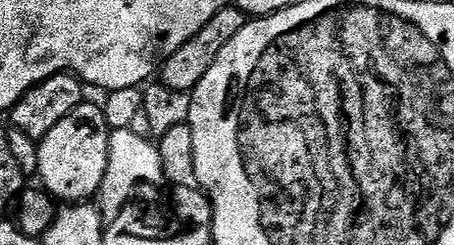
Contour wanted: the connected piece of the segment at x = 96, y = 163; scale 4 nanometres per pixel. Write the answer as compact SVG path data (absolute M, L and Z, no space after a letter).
M91 101L80 103L78 109L70 113L70 117L62 117L62 121L58 121L58 125L54 125L54 129L50 129L50 133L46 133L46 137L39 140L38 179L44 190L49 191L60 201L91 200L102 185L103 178L106 177L109 134L103 106L95 107Z

